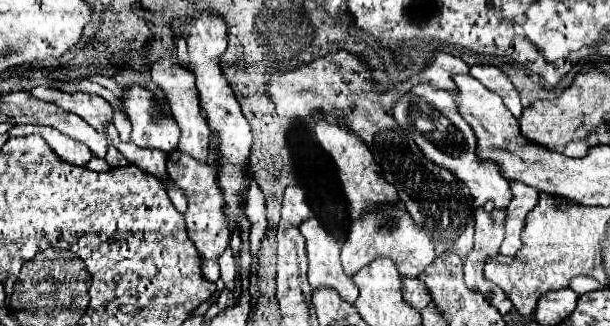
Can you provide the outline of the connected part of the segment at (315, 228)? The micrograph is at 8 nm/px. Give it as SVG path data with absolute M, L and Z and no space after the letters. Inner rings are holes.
M310 217L302 221L300 233L306 237L308 251L308 281L312 287L332 287L338 295L354 303L358 297L358 287L350 277L346 277L340 263L340 247L332 233L324 229L324 225Z

